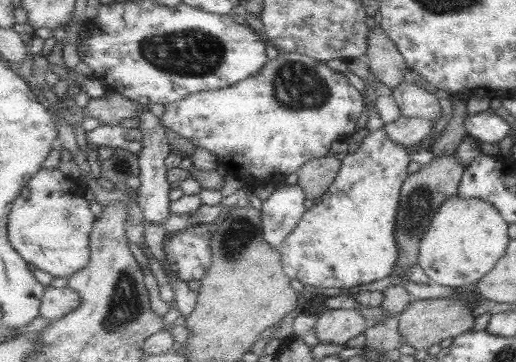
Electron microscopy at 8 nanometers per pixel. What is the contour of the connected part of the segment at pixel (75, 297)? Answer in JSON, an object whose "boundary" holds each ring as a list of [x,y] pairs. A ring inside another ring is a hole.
{"boundary":[[[48,286],[42,297],[41,315],[51,322],[56,321],[72,313],[81,302],[80,292],[70,286]]]}

